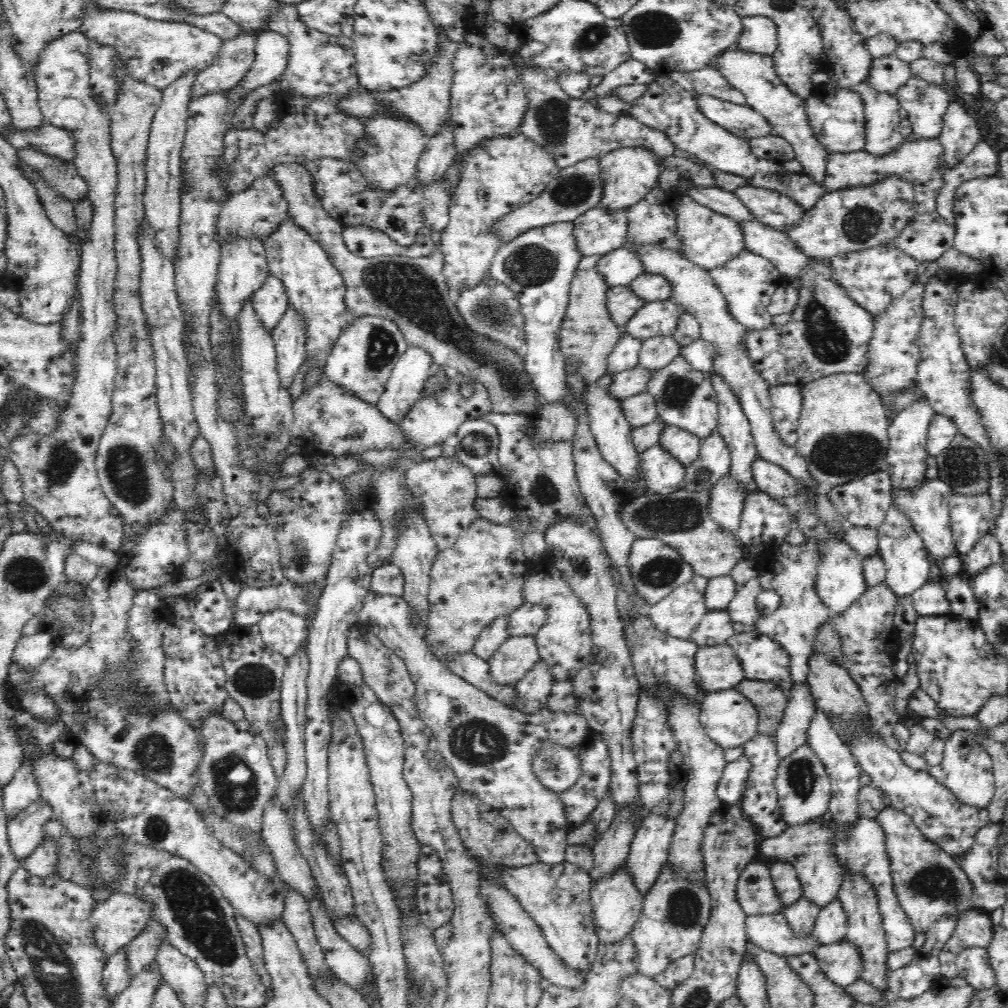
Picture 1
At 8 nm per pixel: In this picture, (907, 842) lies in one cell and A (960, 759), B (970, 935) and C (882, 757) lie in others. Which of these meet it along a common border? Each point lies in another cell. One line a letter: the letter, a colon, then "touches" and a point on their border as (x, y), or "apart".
A: apart
B: touches (965, 913)
C: touches (923, 833)

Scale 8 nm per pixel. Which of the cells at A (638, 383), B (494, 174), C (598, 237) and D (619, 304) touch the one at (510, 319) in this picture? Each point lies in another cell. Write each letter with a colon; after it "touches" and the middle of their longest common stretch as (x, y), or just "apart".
A: apart
B: touches (475, 284)
C: apart
D: apart

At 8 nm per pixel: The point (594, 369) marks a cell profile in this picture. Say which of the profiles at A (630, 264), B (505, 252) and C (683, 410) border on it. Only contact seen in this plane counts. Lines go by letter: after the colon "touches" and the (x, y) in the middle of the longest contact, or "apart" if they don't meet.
A: touches (603, 276)
B: touches (564, 316)
C: apart

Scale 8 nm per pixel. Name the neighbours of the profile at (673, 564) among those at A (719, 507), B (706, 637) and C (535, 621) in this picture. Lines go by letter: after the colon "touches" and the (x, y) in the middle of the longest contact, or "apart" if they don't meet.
A: apart
B: apart
C: apart

